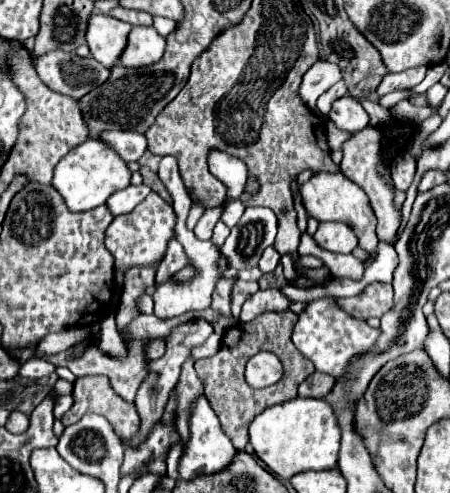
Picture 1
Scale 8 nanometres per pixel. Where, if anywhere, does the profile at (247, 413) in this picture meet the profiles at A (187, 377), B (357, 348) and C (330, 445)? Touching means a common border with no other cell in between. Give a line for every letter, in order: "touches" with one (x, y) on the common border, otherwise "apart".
A: touches (198, 377)
B: touches (297, 347)
C: touches (264, 410)

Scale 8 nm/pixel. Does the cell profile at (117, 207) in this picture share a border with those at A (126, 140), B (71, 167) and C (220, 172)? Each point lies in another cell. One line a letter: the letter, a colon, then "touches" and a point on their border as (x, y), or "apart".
A: apart
B: touches (115, 192)
C: apart

